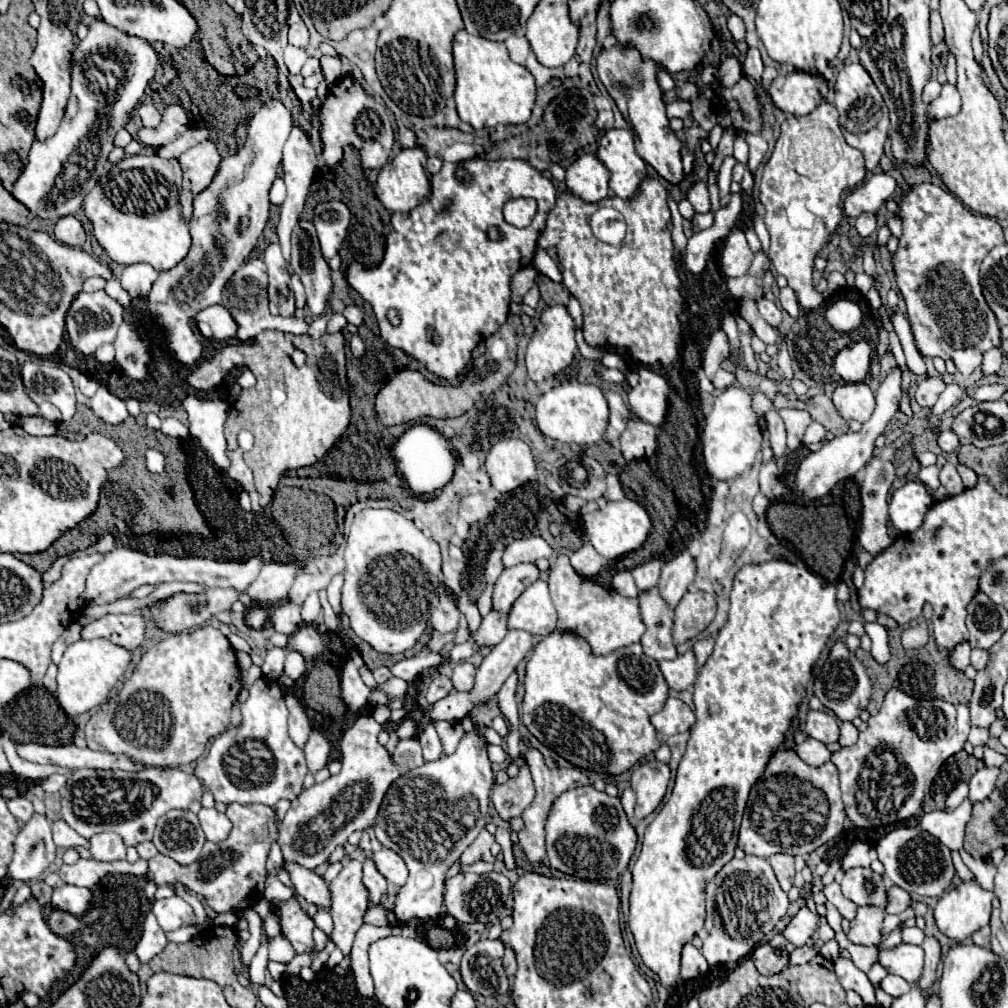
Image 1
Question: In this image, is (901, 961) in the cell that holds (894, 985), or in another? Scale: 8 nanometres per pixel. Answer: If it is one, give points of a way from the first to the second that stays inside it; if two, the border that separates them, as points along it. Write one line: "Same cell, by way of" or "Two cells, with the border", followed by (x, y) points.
Two cells, with the border (888, 973), (900, 976), (901, 978), (907, 980), (907, 982), (910, 982), (912, 985)

